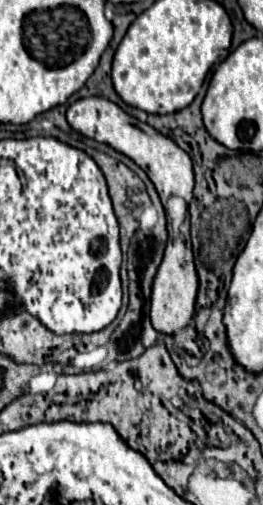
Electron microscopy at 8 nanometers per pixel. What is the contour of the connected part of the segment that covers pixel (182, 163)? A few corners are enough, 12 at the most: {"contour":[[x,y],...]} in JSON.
{"contour":[[98,96],[70,128],[134,160],[162,204],[190,204],[192,160],[174,140]]}

